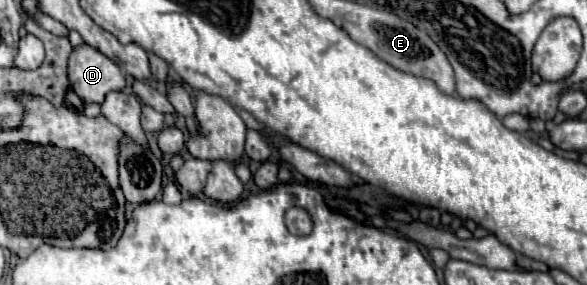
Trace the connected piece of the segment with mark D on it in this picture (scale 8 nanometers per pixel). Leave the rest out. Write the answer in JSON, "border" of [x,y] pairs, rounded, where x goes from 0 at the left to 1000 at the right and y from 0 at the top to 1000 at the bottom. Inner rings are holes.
{"border":[[[147,151],[123,179],[116,277],[126,326],[147,361],[174,361],[181,326],[204,319],[215,298],[201,228]]]}

